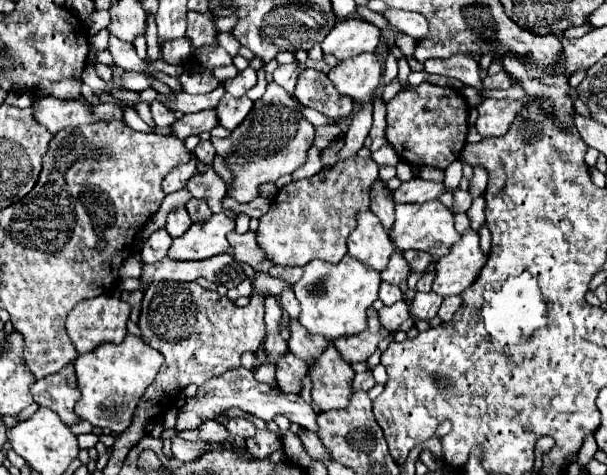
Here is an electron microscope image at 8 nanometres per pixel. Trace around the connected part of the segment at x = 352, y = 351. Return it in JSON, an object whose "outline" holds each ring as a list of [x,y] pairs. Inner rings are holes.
{"outline":[[[371,307],[367,311],[369,317],[369,327],[359,333],[359,335],[351,335],[347,339],[337,339],[333,345],[339,349],[339,353],[343,355],[343,359],[347,363],[357,363],[357,361],[367,361],[369,355],[373,355],[377,351],[379,341],[387,339],[391,333],[379,323],[379,315],[377,311]]]}

